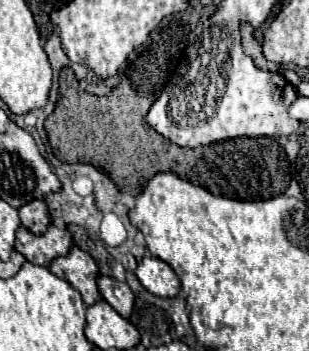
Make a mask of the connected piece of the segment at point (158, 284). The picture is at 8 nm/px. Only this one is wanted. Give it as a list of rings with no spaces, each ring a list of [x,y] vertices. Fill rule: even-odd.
[[[149,255],[143,257],[135,275],[141,281],[141,285],[157,297],[177,297],[177,293],[181,291],[179,277],[161,259],[155,259]]]

